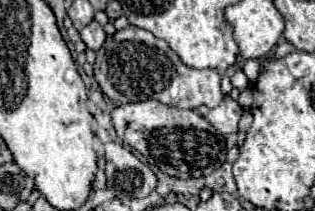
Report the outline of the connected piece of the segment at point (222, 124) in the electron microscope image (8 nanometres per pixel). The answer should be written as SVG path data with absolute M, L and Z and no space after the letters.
M226 96L220 106L212 108L206 114L206 120L222 136L228 136L228 134L236 134L238 132L238 120L240 120L240 116L242 116L242 108L238 106L238 102L234 102L230 96Z

